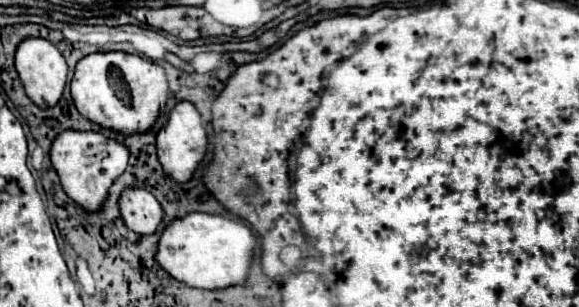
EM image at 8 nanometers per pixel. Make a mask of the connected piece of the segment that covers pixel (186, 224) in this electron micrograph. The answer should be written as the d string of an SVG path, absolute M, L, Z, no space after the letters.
M190 212L182 218L174 218L162 230L154 258L172 278L192 288L216 290L244 284L254 246L256 238L244 222L204 212Z

